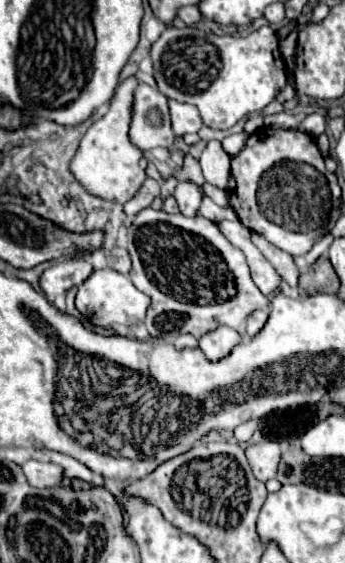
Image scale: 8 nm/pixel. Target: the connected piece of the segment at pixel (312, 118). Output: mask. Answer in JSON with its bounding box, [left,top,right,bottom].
[299,113,329,137]

